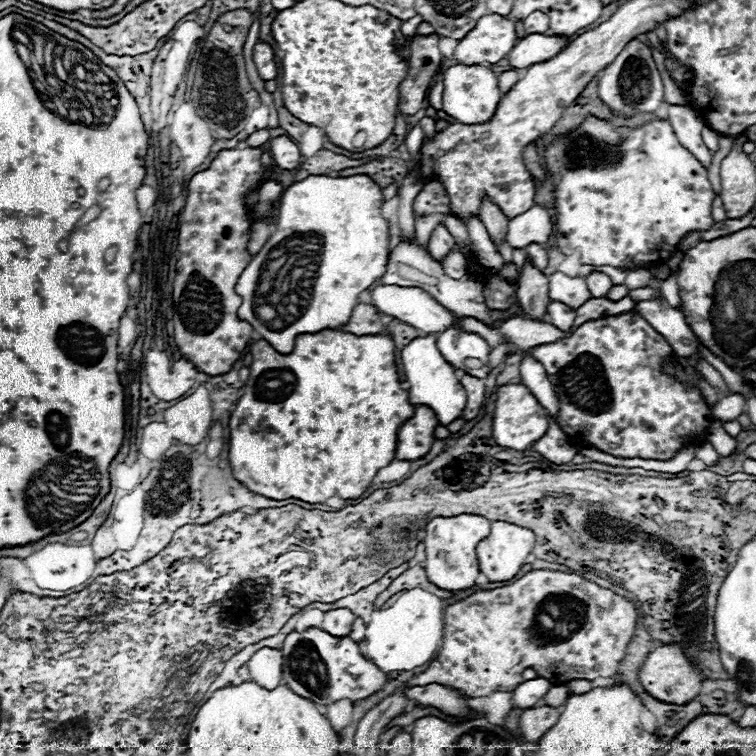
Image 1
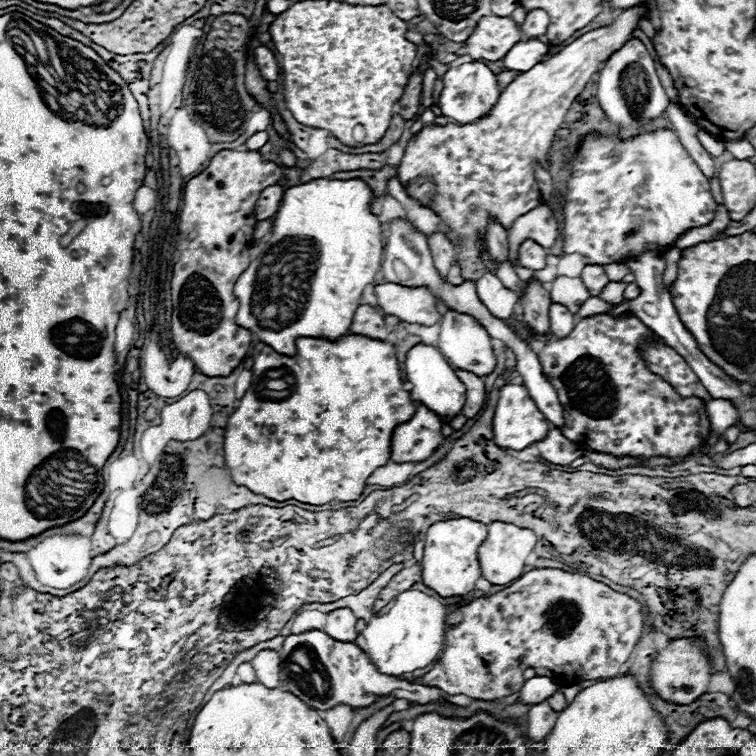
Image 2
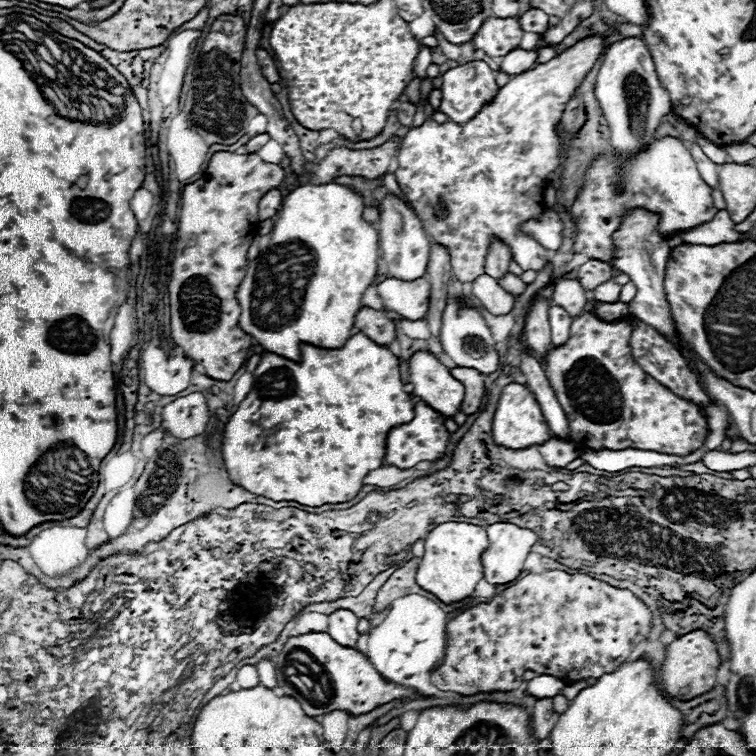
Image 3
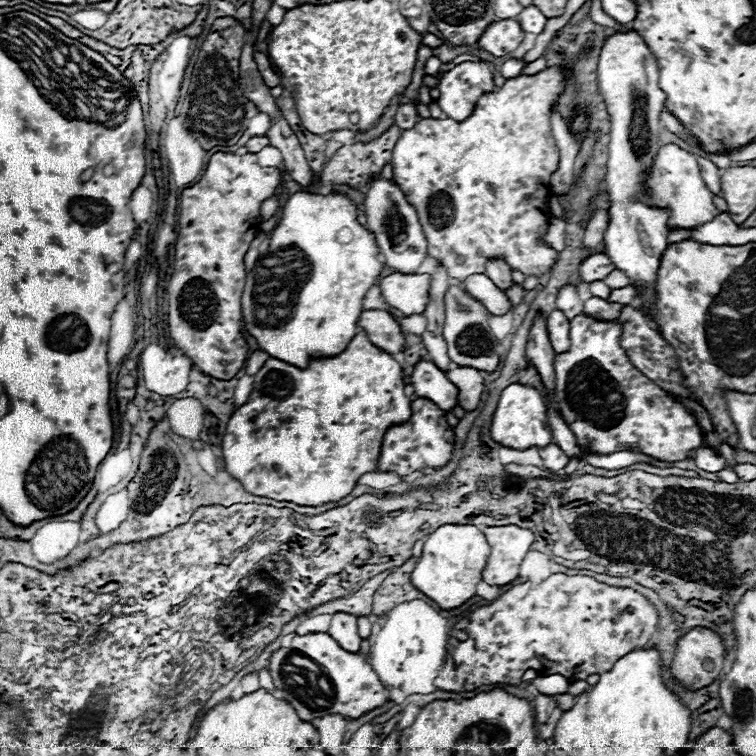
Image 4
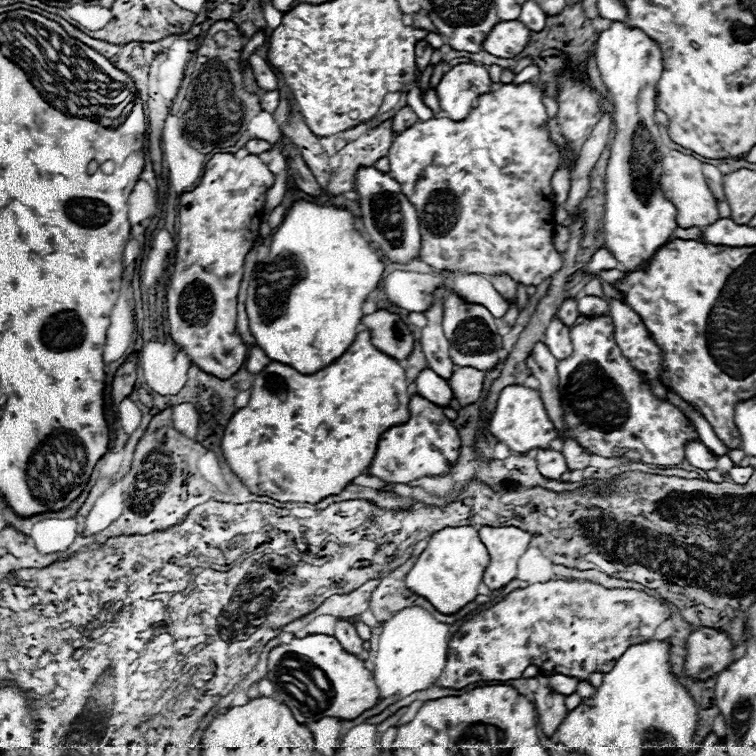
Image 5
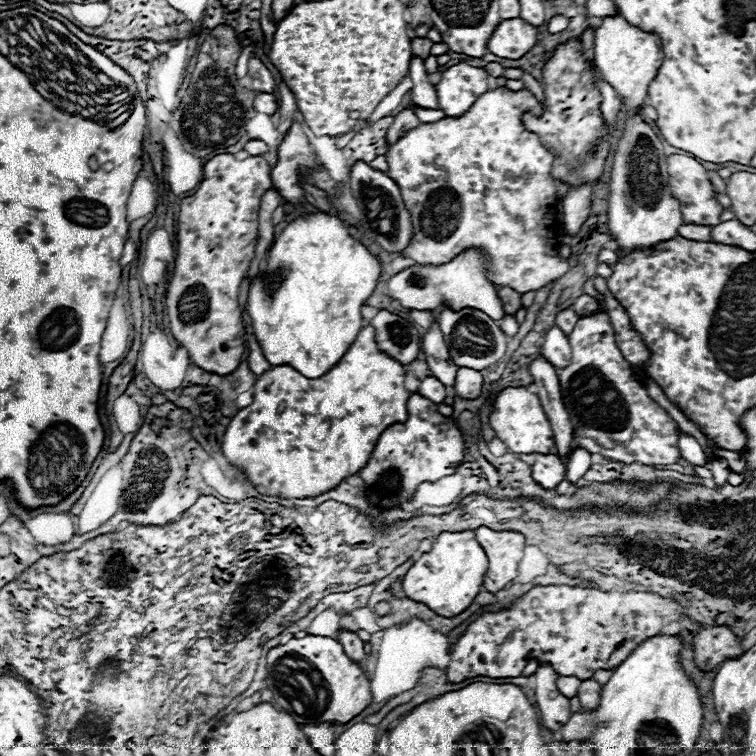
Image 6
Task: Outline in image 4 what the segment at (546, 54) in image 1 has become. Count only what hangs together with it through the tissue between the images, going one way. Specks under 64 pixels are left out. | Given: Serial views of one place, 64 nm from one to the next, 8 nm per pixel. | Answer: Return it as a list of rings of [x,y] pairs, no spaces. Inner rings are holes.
[[[506,60],[506,62],[500,66],[500,74],[502,74],[506,80],[516,78],[516,76],[520,74],[520,70],[522,70],[522,64],[516,62],[516,60]]]

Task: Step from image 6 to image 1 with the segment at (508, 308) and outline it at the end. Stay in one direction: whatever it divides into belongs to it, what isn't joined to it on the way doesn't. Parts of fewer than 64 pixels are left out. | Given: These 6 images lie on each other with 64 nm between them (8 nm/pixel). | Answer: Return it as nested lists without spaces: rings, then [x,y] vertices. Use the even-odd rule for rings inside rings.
[[[488,198],[482,202],[482,214],[480,220],[484,222],[484,228],[488,230],[492,242],[496,244],[496,248],[500,246],[500,242],[506,238],[506,216],[500,212],[500,208],[496,204],[492,204]]]

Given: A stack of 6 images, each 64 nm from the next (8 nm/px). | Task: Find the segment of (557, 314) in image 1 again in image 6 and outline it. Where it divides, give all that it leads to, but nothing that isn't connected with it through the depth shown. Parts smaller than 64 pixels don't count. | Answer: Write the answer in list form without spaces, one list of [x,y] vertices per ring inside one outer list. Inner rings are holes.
[[[552,326],[548,330],[544,344],[542,344],[542,356],[550,364],[556,364],[556,372],[570,364],[570,342],[558,326]]]

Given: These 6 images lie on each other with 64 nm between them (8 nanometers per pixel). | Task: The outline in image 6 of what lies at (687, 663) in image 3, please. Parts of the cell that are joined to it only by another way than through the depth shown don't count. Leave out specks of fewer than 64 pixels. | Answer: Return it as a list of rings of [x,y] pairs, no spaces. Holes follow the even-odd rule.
[[[728,626],[704,628],[694,636],[694,658],[704,672],[716,668],[726,658],[740,656],[742,652],[740,638]]]

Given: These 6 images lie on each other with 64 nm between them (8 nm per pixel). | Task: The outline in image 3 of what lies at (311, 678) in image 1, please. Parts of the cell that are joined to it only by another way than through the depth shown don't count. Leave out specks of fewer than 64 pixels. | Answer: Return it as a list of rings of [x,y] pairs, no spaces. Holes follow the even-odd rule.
[[[308,632],[290,638],[284,650],[276,656],[276,680],[278,686],[274,688],[274,692],[278,696],[296,698],[304,708],[304,714],[312,718],[334,710],[344,710],[350,716],[360,716],[402,696],[420,696],[416,690],[402,688],[384,680],[362,652],[340,646],[326,632]],[[292,656],[310,658],[312,666],[306,666],[300,662],[300,658],[294,660]]]

